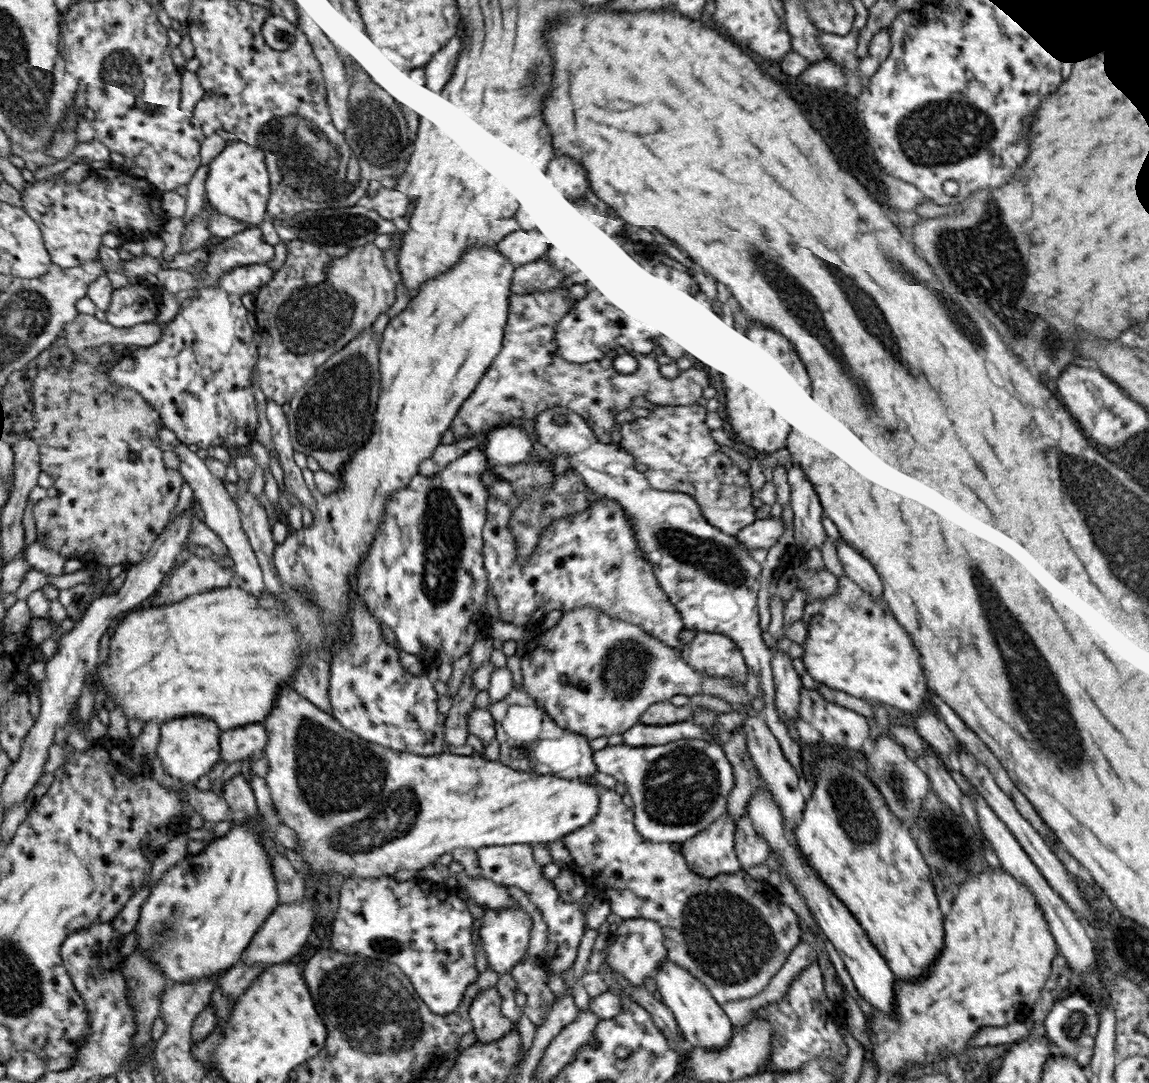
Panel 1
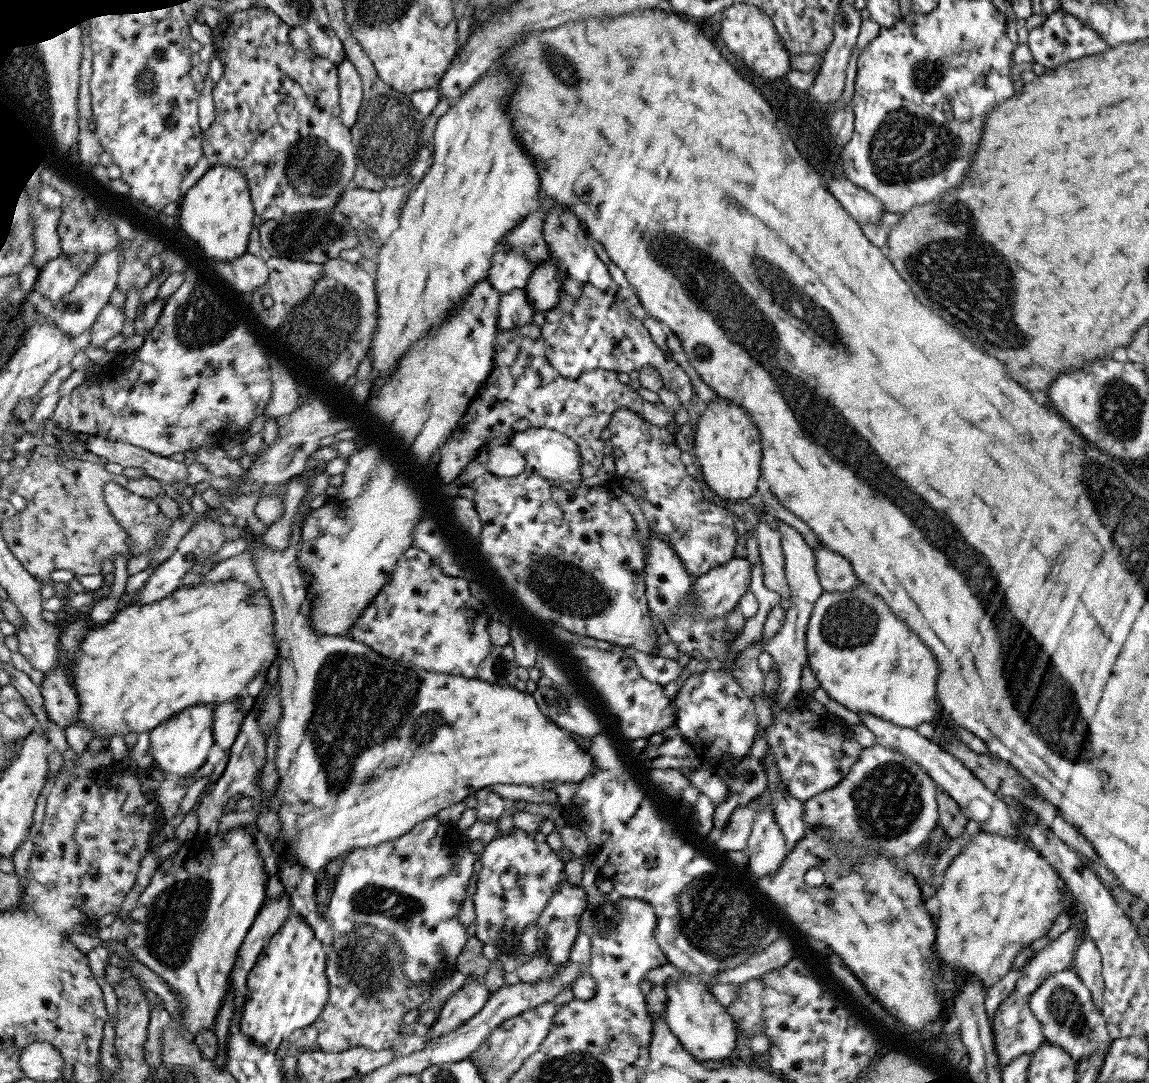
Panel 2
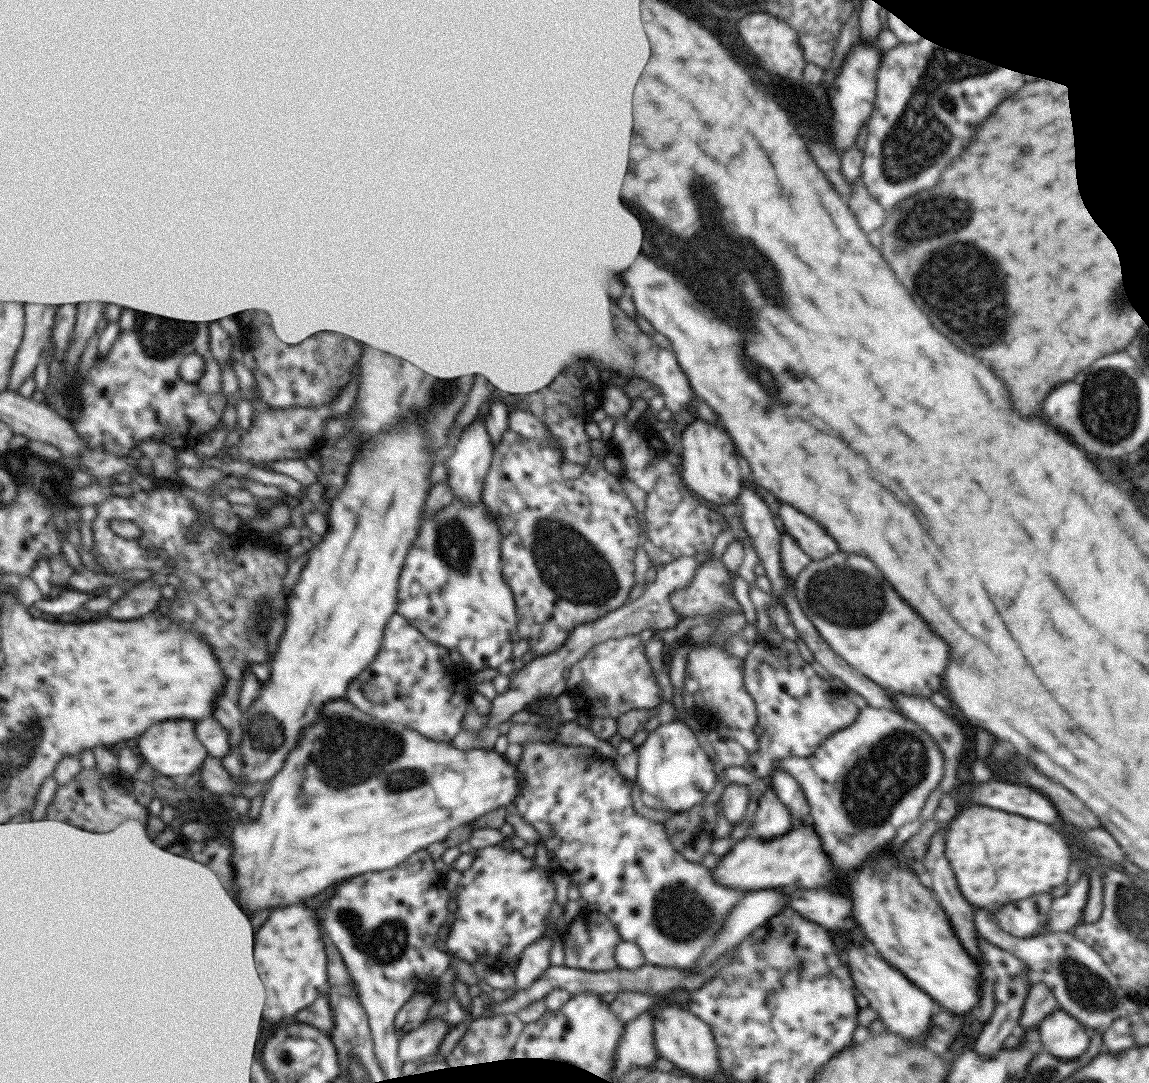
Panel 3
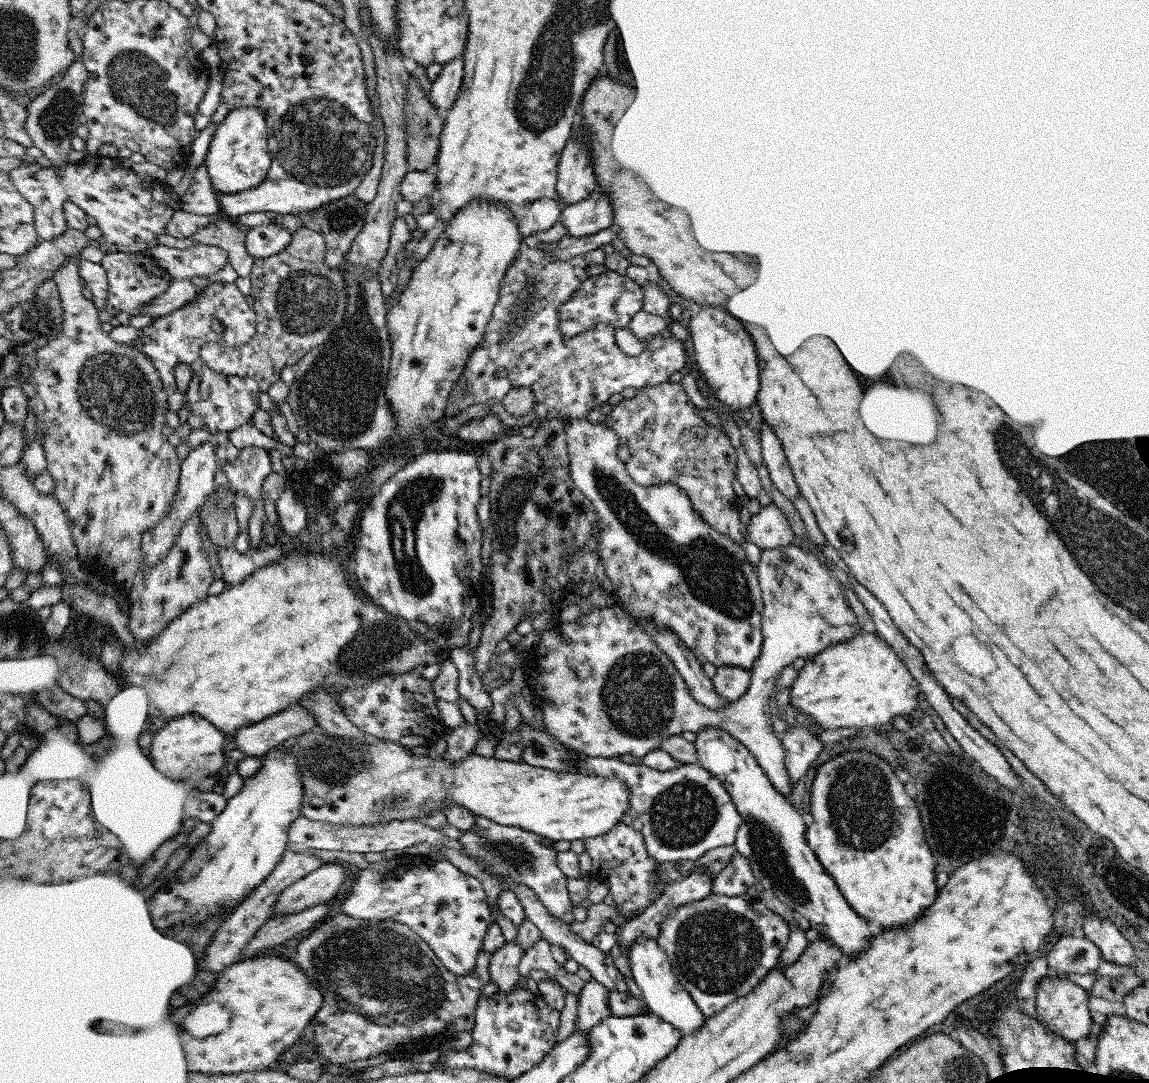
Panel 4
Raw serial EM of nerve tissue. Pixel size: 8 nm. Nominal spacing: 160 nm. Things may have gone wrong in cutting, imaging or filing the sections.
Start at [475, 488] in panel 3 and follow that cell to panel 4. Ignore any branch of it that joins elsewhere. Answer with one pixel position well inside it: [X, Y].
[573, 374]

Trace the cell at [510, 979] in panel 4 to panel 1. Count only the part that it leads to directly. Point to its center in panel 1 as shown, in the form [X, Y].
[489, 1025]

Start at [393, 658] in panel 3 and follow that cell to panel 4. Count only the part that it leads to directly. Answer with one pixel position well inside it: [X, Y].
[399, 709]

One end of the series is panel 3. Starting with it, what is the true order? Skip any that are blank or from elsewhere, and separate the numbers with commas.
3, 2, 1, 4

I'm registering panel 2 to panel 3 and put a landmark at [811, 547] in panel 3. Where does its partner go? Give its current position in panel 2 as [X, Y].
[824, 567]

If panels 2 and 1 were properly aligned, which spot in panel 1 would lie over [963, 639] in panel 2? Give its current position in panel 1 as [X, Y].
[962, 634]

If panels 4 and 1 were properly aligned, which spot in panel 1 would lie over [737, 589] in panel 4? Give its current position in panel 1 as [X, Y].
[741, 571]

